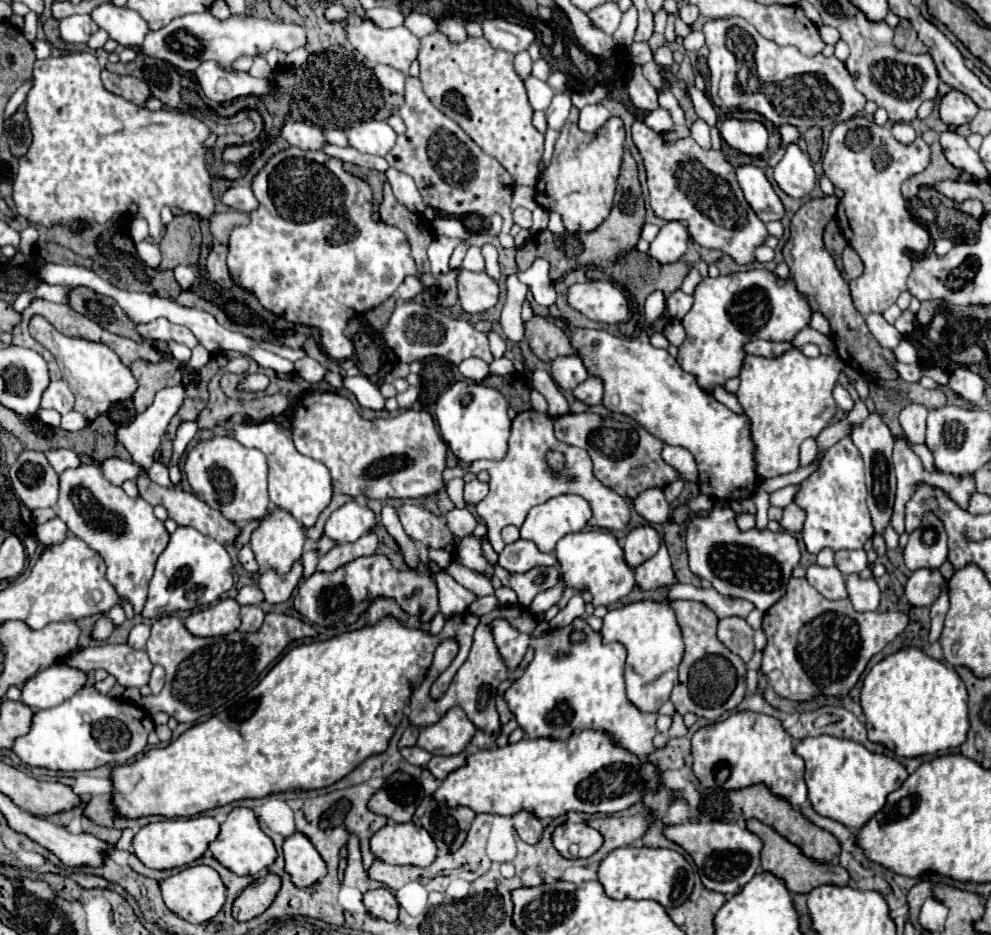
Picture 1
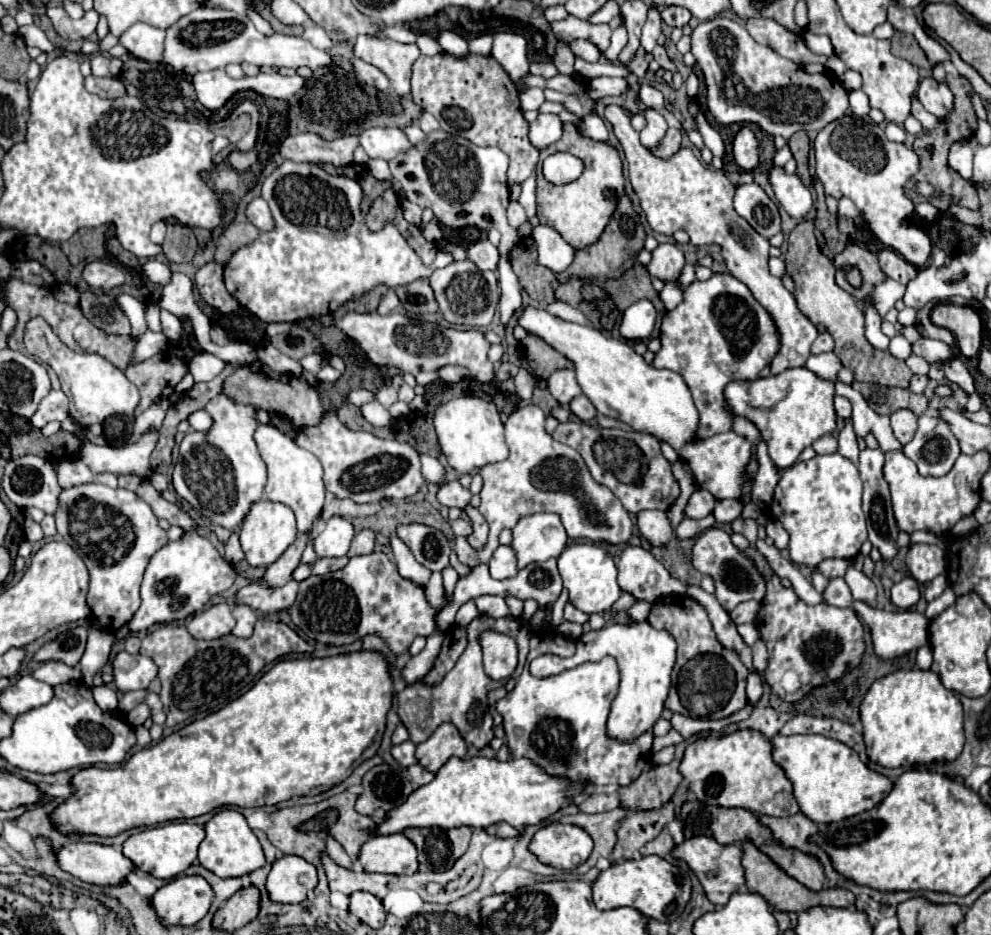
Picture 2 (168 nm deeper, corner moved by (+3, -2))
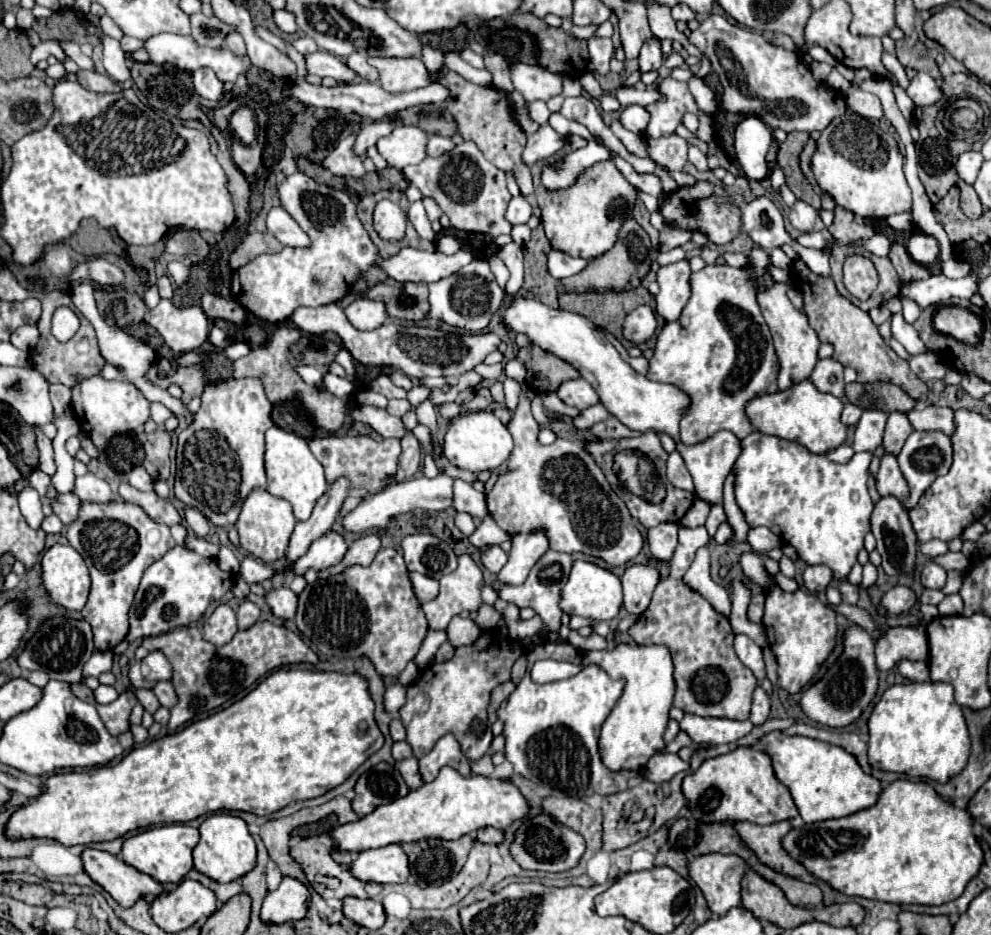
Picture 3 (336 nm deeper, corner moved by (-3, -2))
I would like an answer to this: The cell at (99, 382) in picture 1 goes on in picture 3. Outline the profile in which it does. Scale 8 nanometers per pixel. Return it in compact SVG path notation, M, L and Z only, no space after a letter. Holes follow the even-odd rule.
M103 376L77 378L77 384L71 388L71 408L77 422L83 426L83 432L95 442L95 446L105 448L107 440L119 432L131 432L143 426L149 420L149 400L141 390L125 380L105 380Z

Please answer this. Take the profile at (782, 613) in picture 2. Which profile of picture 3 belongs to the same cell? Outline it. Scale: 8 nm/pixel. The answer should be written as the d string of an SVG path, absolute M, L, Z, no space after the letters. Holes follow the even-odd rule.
M775 582L765 592L765 616L763 628L767 642L779 664L779 686L789 694L801 692L813 676L819 672L821 664L835 650L837 638L837 620L835 612L827 608L815 594L799 588L795 592L783 592Z

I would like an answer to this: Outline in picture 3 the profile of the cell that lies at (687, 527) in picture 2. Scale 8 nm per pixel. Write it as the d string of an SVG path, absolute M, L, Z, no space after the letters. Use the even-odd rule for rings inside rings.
M705 526L693 530L679 528L679 546L671 558L669 578L657 584L649 608L639 616L637 624L629 628L629 634L637 644L665 644L671 650L677 684L673 706L681 708L685 714L747 720L757 678L733 650L735 634L729 620L719 614L701 594L691 590L681 576L691 566L695 552L707 542L709 534Z

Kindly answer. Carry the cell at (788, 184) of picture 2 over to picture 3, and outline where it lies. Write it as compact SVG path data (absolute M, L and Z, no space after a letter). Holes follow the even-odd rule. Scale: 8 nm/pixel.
M797 200L795 206L789 210L789 220L791 224L797 228L797 230L803 230L803 232L811 232L813 226L815 226L815 220L817 220L817 210L803 202L803 200Z

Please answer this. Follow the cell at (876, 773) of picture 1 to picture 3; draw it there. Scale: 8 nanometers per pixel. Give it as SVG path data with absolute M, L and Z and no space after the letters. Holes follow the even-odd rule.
M771 732L763 736L761 742L767 744L767 754L773 760L775 776L791 790L795 806L805 822L843 818L871 808L879 800L883 790L881 782L871 774L865 774L859 762L855 762L855 756L847 754L841 746L805 736L787 736L783 732Z

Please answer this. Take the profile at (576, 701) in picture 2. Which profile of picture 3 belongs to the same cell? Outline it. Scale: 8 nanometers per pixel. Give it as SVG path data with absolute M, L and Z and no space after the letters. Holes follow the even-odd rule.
M537 642L527 652L527 674L515 692L499 706L497 716L503 720L505 730L505 758L513 764L513 770L523 778L563 792L567 796L587 798L593 794L615 794L627 790L629 780L639 774L639 770L619 770L611 772L601 762L599 754L599 732L601 724L609 716L617 698L623 692L623 680L611 680L605 670L591 664L585 666L577 676L567 680L557 680L549 684L535 684L529 676L529 668L539 658L553 658L565 662L581 662L581 654L567 642Z

